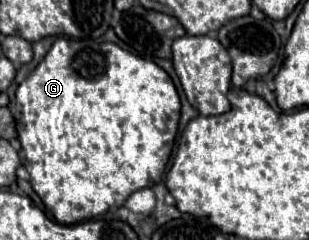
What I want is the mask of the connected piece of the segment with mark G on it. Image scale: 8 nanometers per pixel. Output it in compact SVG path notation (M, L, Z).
M65 38L55 40L51 50L47 52L47 56L39 62L39 66L31 72L31 76L25 78L25 82L19 84L19 88L17 88L17 104L19 104L17 132L19 132L19 141L23 146L25 158L27 158L25 160L25 168L31 174L31 186L39 194L39 198L43 200L47 210L51 210L55 220L61 222L61 224L77 224L77 222L95 218L99 214L105 214L113 206L123 206L125 200L133 192L157 184L161 180L161 176L165 172L165 166L167 166L167 160L171 156L171 148L173 148L173 142L177 137L179 110L181 110L179 94L177 94L177 88L175 88L173 80L155 62L139 58L139 56L119 48L113 42L93 42L93 40L81 40L79 42L79 40L65 40Z

